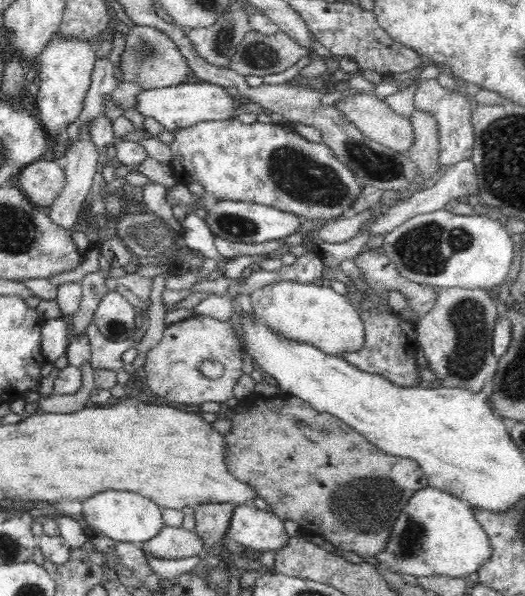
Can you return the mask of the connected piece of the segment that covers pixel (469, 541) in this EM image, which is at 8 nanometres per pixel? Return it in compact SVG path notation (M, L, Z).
M426 486L411 496L396 519L385 548L384 552L373 556L378 562L377 568L389 569L399 576L411 574L414 577L448 576L460 579L477 572L492 556L488 533L475 519L473 506L433 486Z

